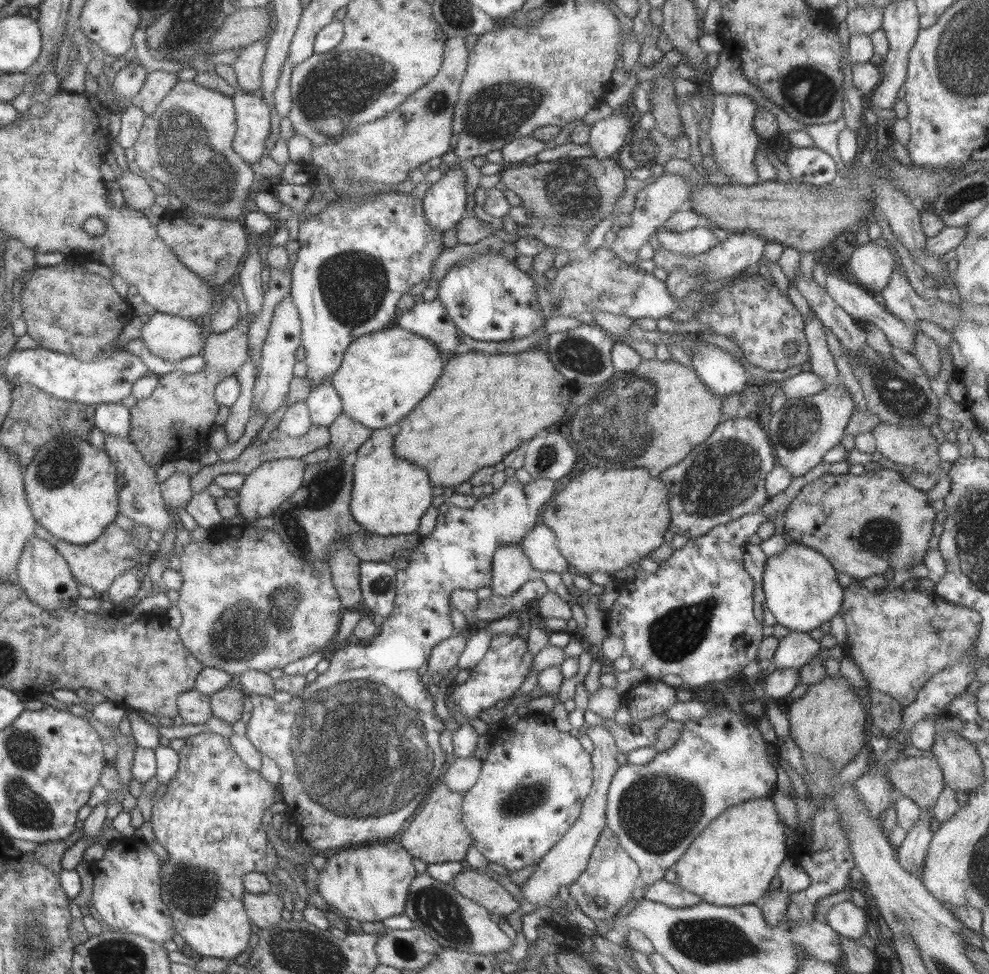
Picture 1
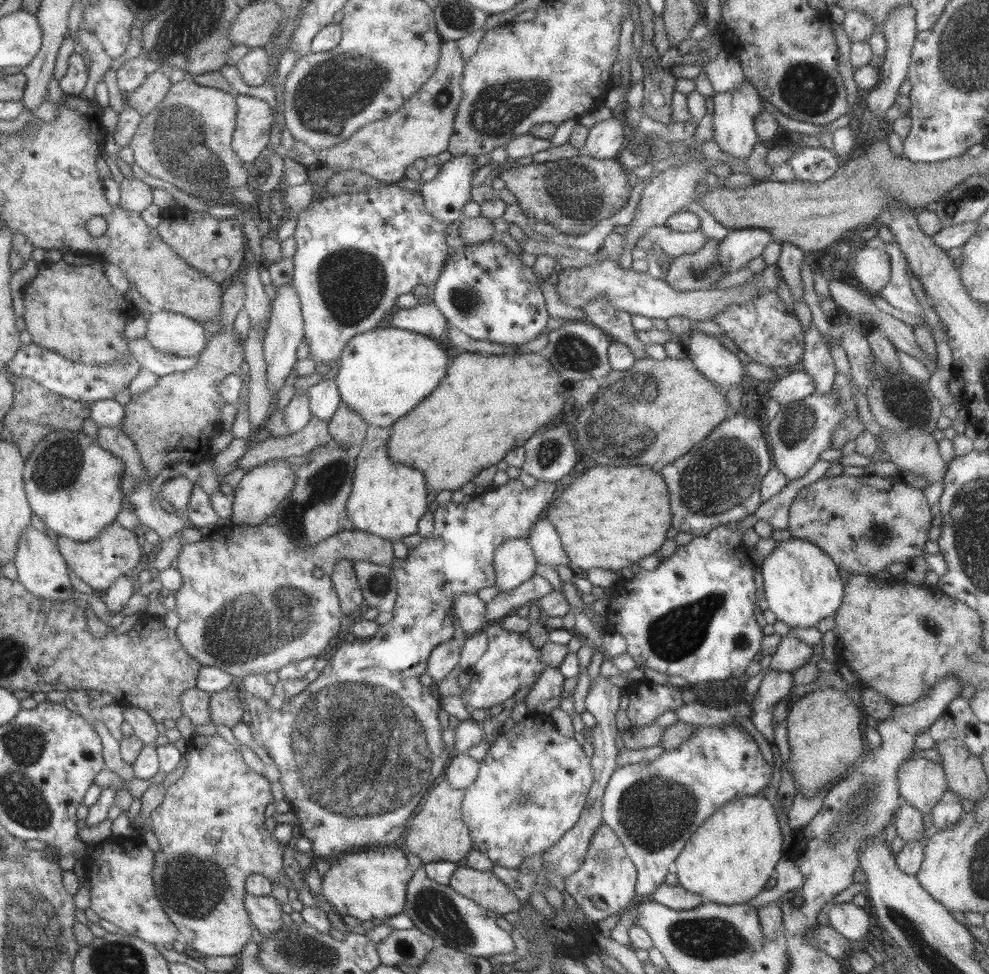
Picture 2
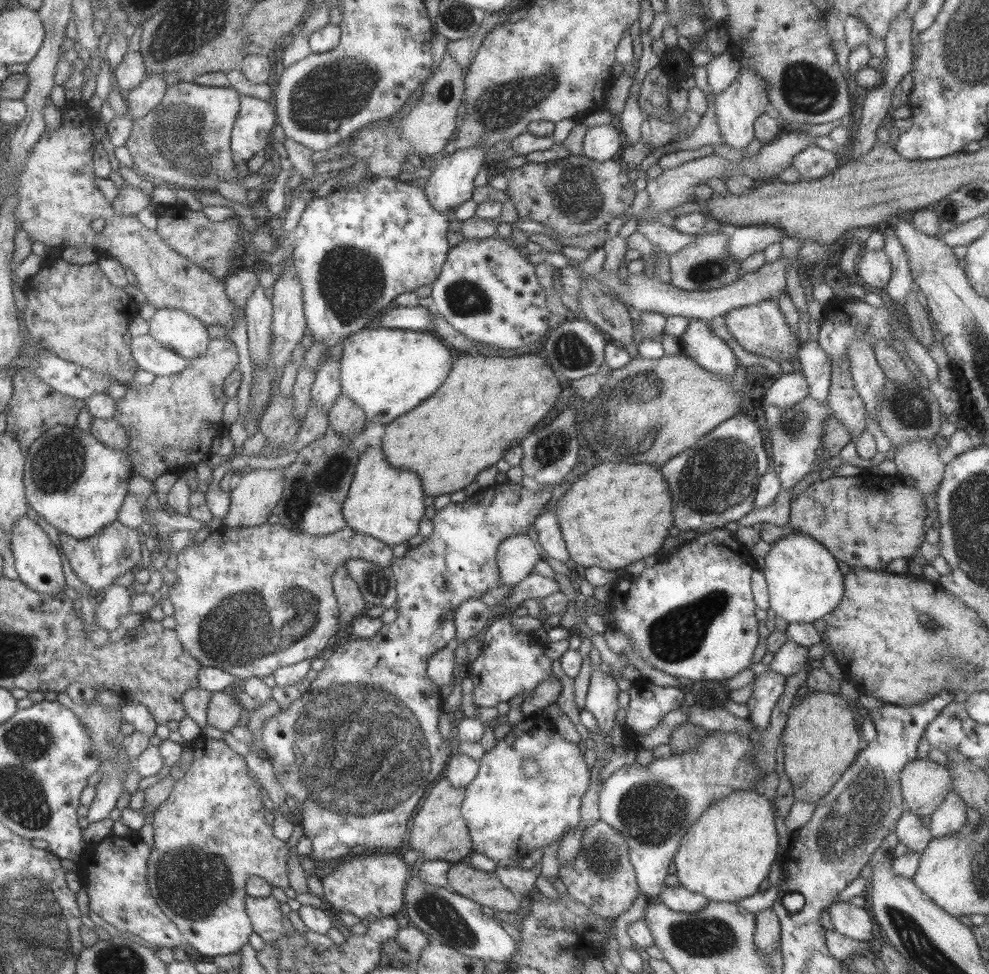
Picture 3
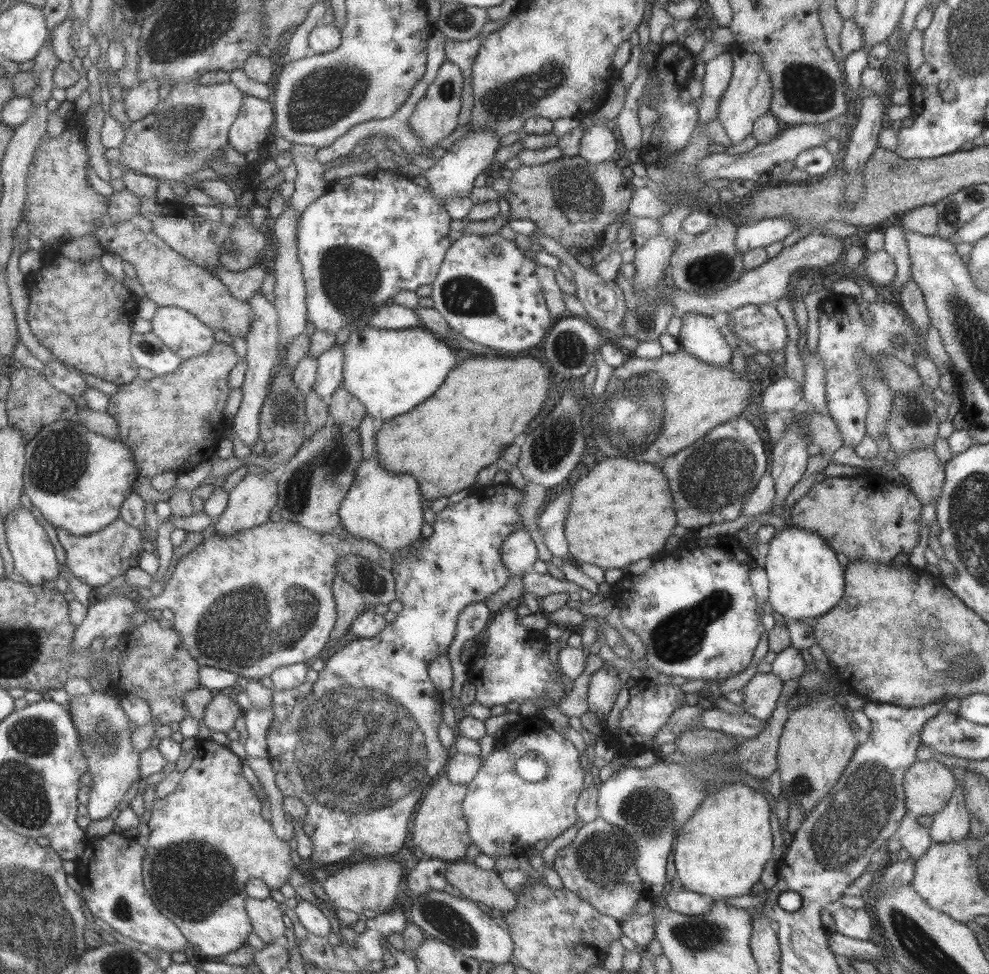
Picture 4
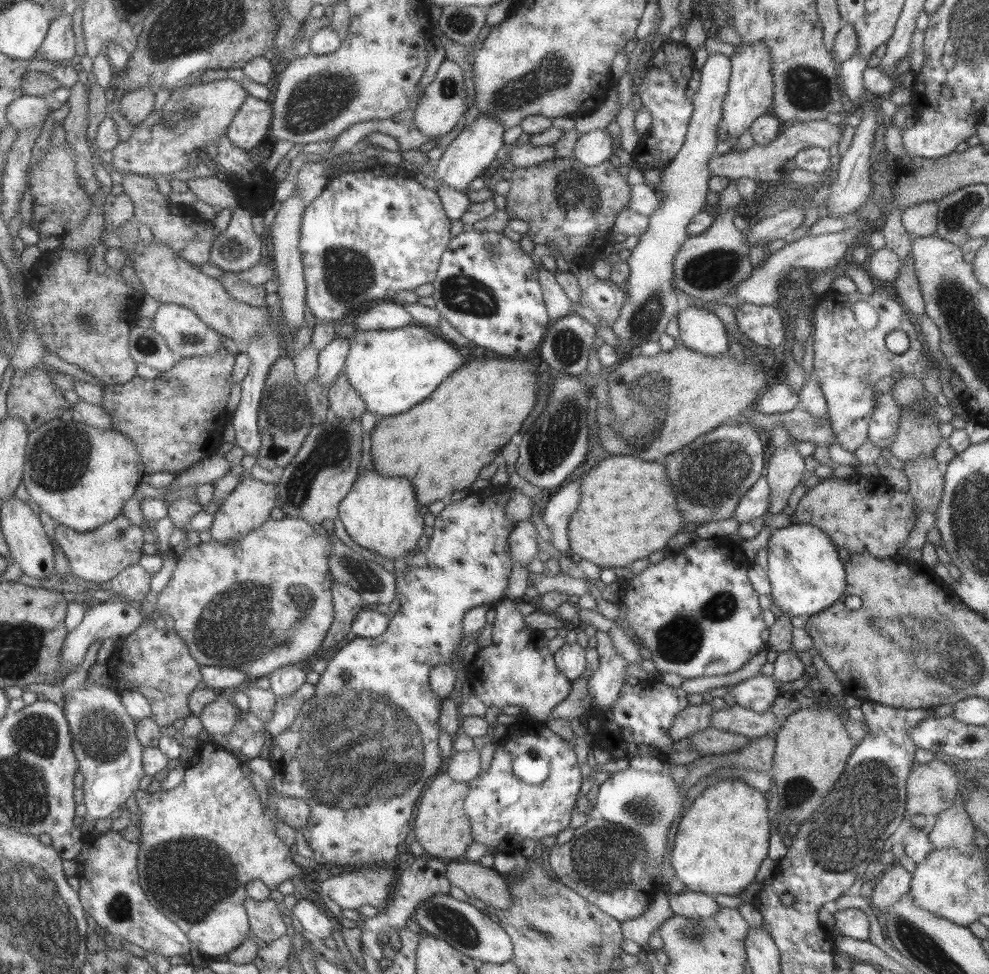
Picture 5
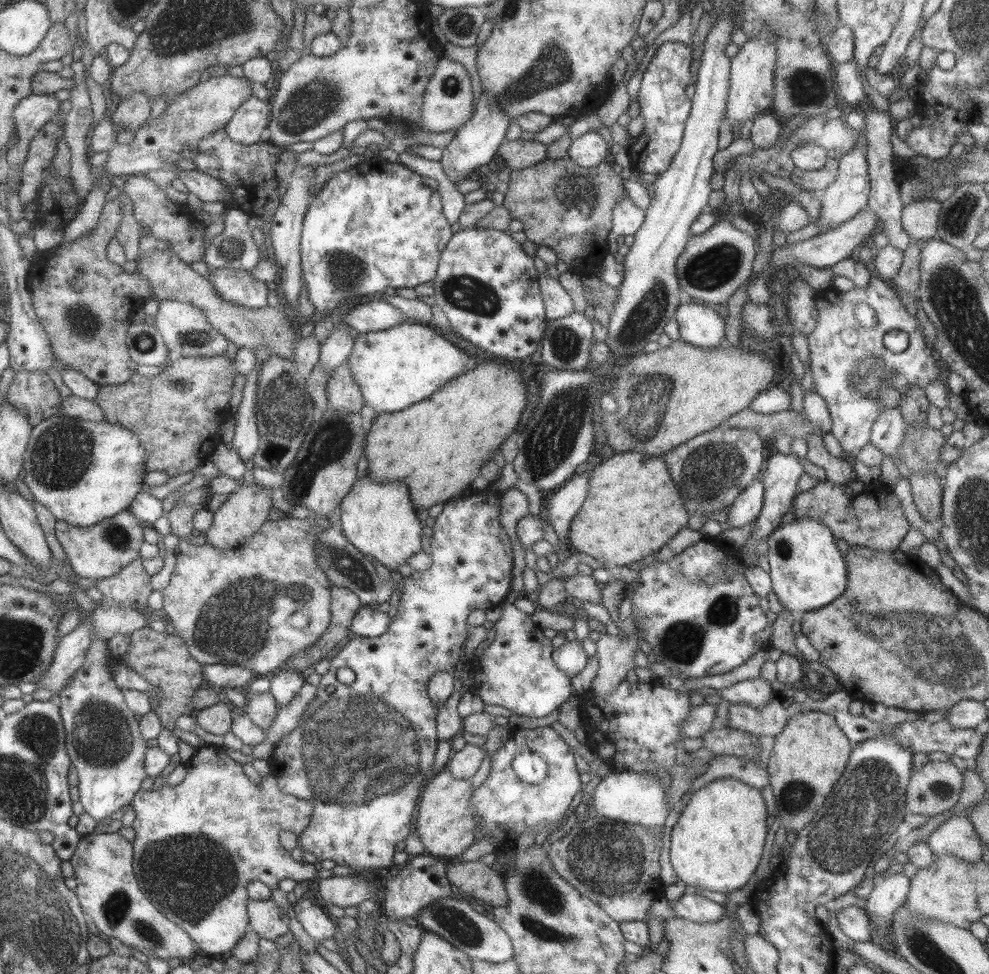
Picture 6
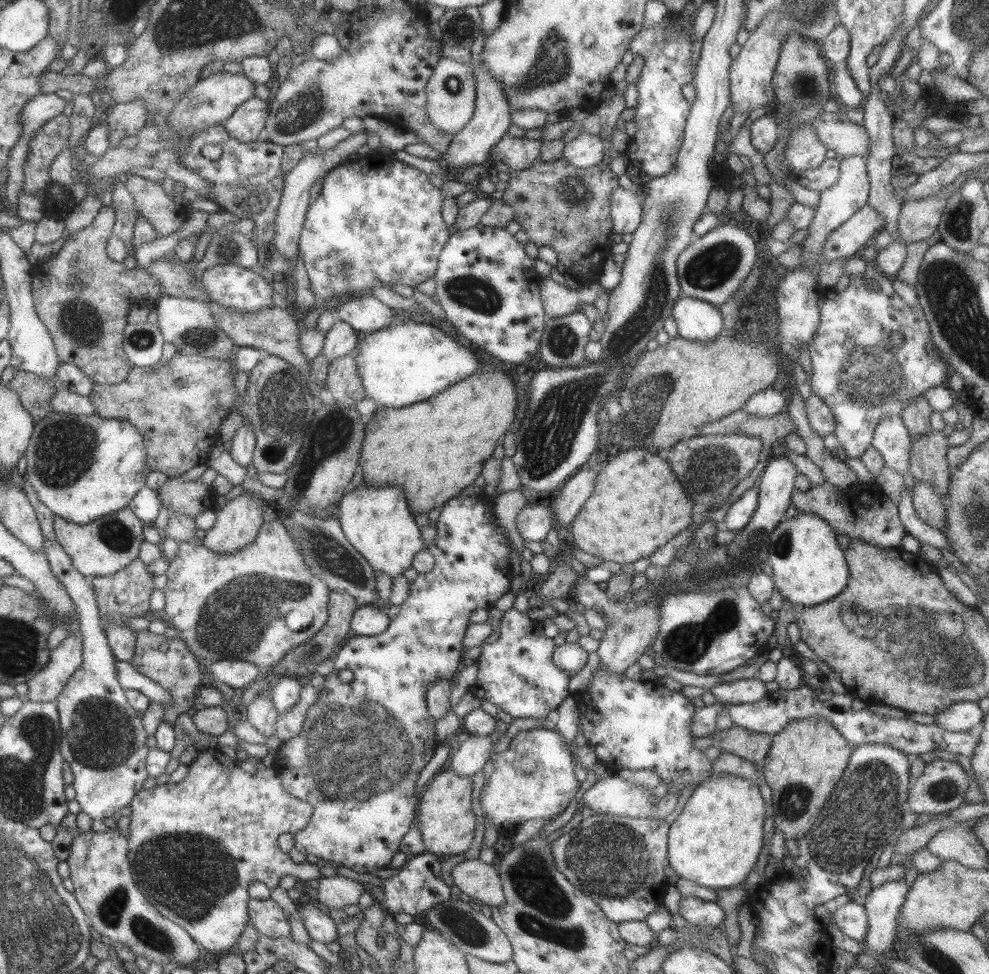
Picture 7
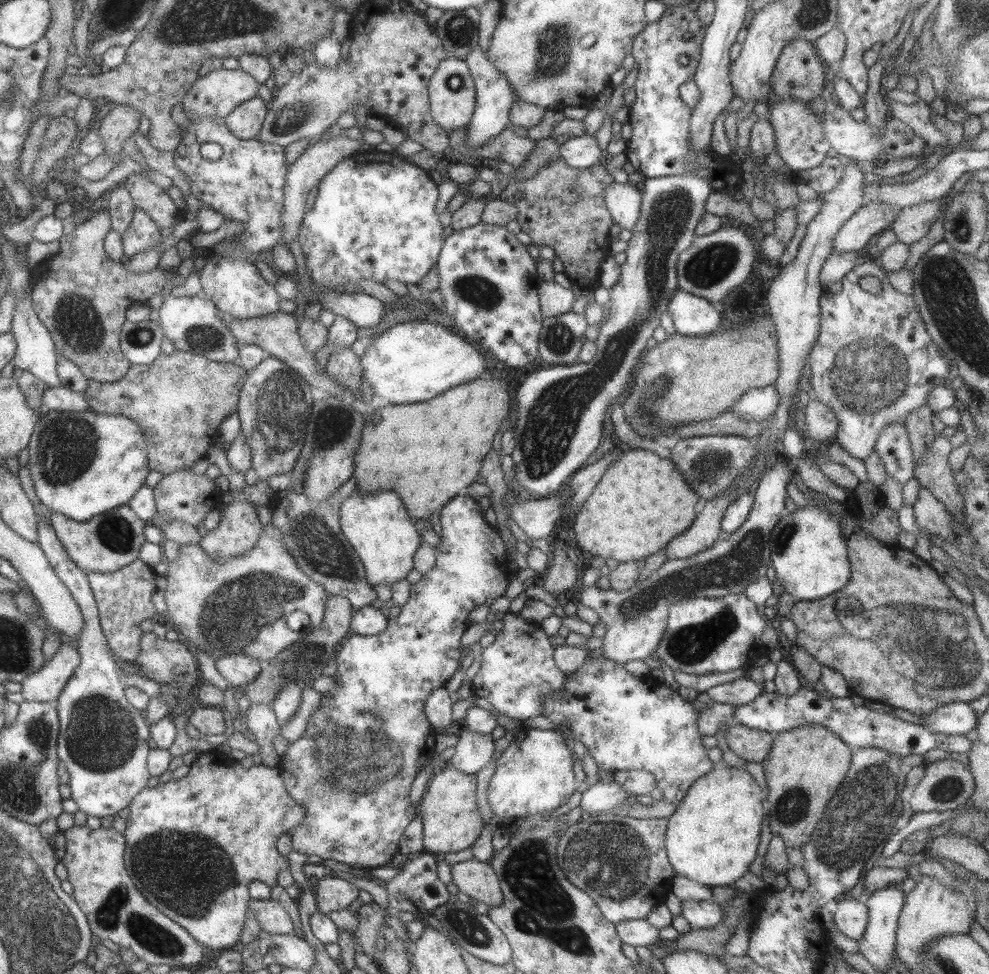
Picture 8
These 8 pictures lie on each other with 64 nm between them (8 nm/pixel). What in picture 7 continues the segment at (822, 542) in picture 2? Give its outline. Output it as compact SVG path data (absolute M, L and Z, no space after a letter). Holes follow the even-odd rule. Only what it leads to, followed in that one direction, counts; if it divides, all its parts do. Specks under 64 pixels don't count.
M875 479L869 480L869 482L858 481L850 487L840 490L827 482L823 485L810 486L806 492L793 489L791 503L797 513L813 512L813 514L817 514L819 518L823 518L829 526L832 526L836 533L845 534L850 540L863 540L867 544L873 544L877 548L887 550L900 547L901 538L906 535L903 525L899 522L898 506L881 493ZM861 488L865 492L874 494L871 500L860 502L857 498L854 498L853 502L849 502L850 496L857 495ZM840 492L842 494L839 494ZM849 506L851 506L851 509L849 509Z

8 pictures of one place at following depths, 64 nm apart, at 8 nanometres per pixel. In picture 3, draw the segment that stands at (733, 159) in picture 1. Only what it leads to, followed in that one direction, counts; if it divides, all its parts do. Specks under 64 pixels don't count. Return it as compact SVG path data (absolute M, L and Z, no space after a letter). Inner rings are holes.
M740 64L739 67L741 70L739 70L737 78L729 84L729 87L710 100L719 126L719 134L723 138L723 144L727 144L733 150L741 150L753 140L753 123L763 113L765 104L769 103L765 82L751 68L747 68L743 64Z

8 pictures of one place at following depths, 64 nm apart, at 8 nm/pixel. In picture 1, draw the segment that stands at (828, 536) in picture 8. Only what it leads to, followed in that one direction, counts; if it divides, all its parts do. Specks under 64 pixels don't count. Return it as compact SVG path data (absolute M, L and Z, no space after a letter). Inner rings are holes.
M799 542L787 544L779 550L779 554L773 554L765 560L762 574L762 590L765 598L763 607L771 612L777 624L785 626L789 631L809 632L817 626L825 628L827 622L838 614L843 602L842 588L837 582L835 573L836 569L827 562L823 554Z

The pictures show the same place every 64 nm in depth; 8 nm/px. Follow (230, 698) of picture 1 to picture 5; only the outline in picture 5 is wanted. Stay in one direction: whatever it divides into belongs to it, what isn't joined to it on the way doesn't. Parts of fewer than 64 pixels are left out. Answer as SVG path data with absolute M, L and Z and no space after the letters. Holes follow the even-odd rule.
M217 692L215 700L206 704L198 717L203 730L210 735L226 736L232 732L236 718L242 716L243 712L243 709L228 702L225 694Z

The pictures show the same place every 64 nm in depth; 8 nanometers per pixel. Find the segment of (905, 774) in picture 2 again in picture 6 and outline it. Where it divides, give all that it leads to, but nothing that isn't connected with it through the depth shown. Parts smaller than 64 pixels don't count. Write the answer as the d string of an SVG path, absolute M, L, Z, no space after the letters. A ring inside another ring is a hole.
M927 761L919 771L911 771L906 788L906 808L911 814L930 817L955 806L963 785L963 774L951 761Z

